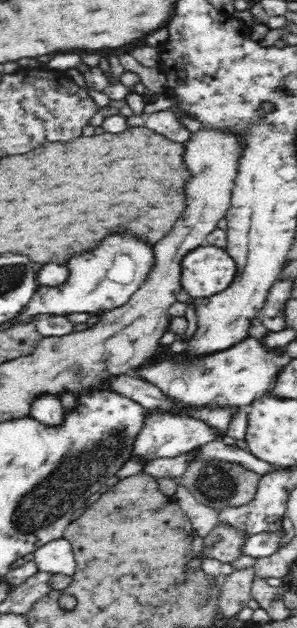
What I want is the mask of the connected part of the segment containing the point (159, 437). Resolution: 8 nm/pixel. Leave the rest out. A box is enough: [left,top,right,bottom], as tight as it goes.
[132,414,222,463]

